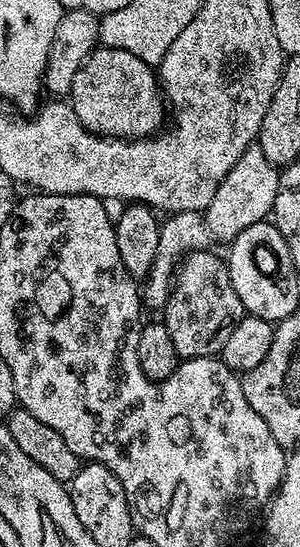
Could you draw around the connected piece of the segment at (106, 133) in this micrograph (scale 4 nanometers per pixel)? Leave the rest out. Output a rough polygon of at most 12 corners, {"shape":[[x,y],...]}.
{"shape":[[94,49],[67,100],[100,137],[152,137],[167,121],[154,66]]}

